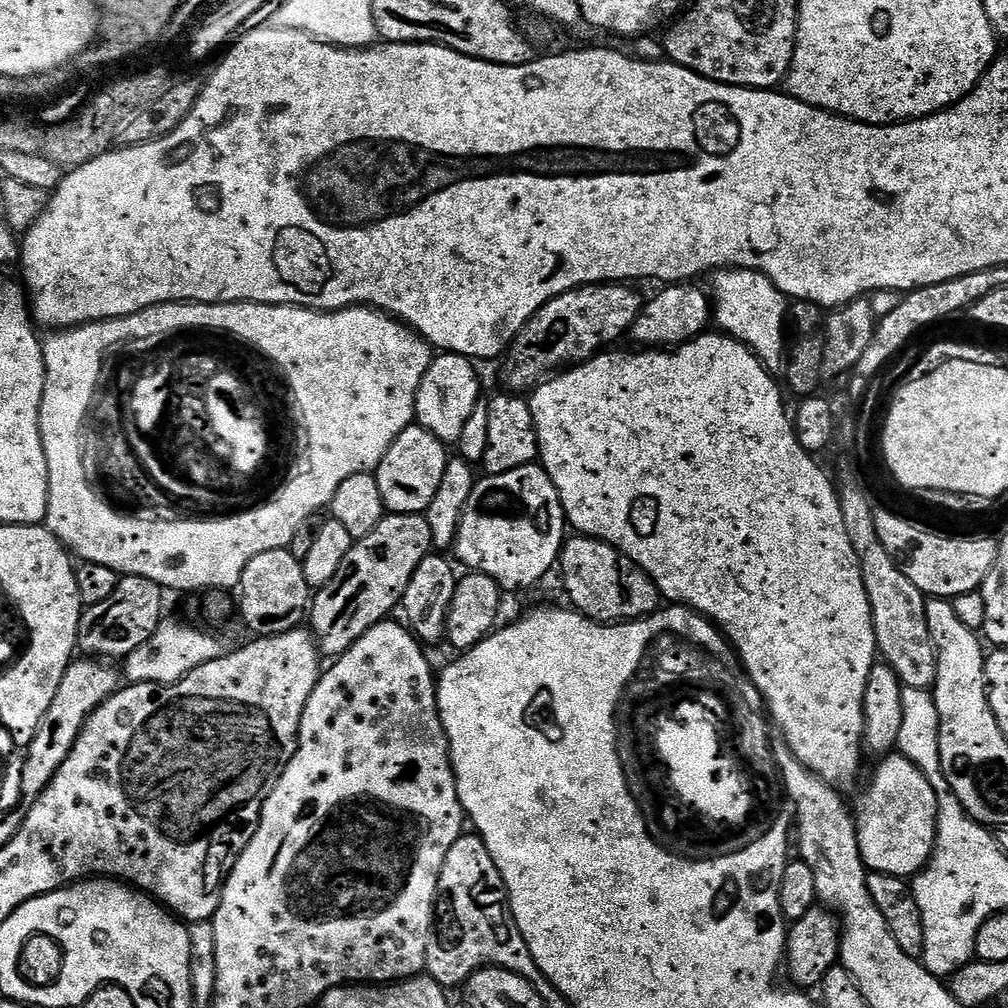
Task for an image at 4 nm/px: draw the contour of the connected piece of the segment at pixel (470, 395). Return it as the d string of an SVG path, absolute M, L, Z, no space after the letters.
M456 352L437 355L416 391L415 423L445 446L459 445L466 422L470 422L470 418L478 411L479 404L476 403L480 400L480 376L475 367L477 365L469 357Z

